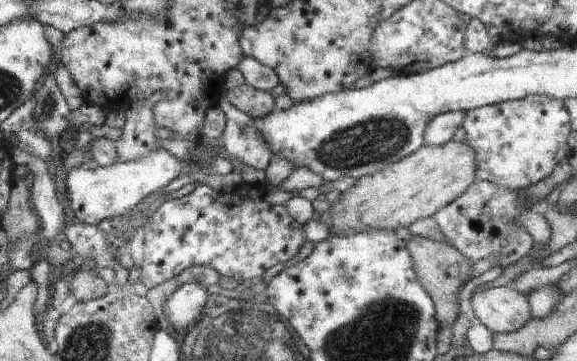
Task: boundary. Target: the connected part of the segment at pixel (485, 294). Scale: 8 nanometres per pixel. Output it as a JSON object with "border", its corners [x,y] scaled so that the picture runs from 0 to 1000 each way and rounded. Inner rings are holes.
{"border":[[[889,792],[823,801],[816,820],[823,886],[858,920],[886,922],[920,889],[913,817]]]}

